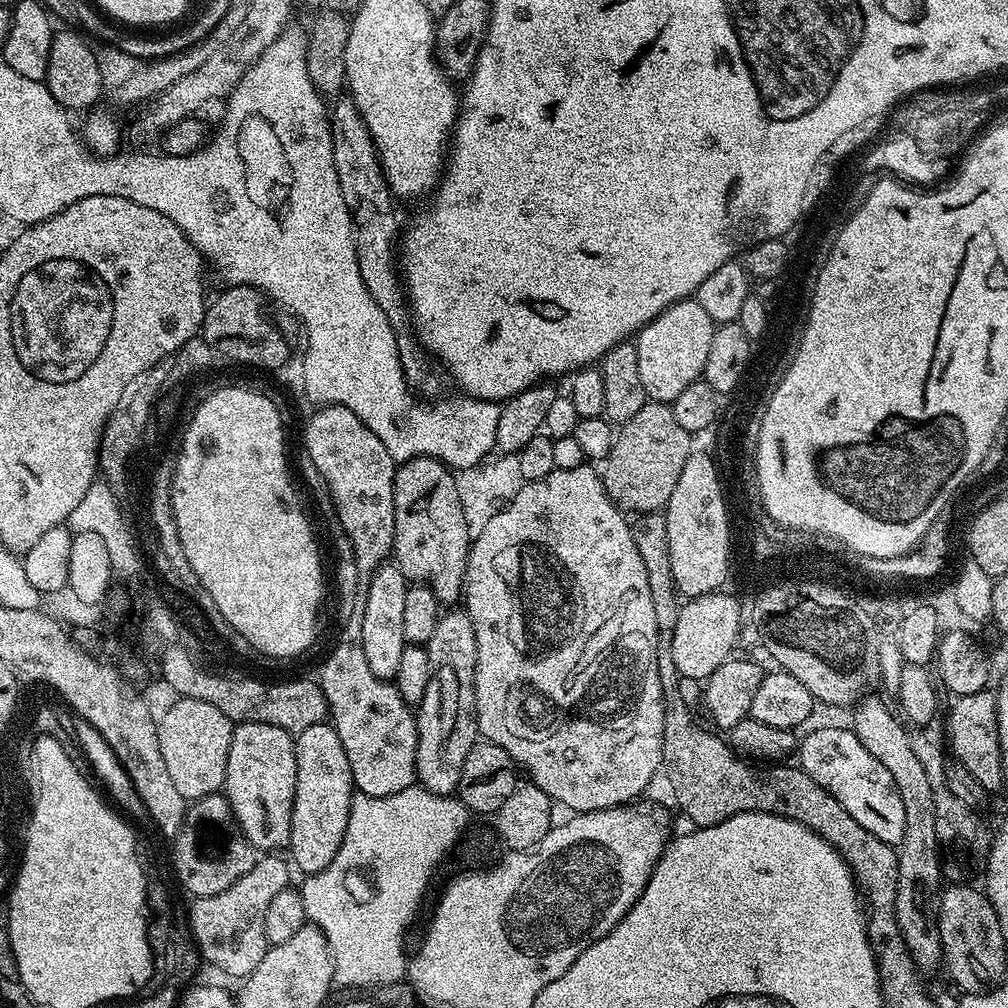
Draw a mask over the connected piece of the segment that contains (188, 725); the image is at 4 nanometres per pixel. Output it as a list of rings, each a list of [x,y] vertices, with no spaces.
[[[176,698],[173,701],[164,713],[159,713],[156,726],[166,771],[184,800],[191,802],[201,800],[203,796],[215,796],[224,786],[234,722],[226,718],[222,710],[210,706],[210,702],[194,698]]]

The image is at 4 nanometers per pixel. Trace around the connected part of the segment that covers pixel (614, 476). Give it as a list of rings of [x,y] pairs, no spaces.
[[[644,404],[630,422],[619,425],[612,452],[603,461],[602,479],[608,497],[628,514],[656,514],[667,509],[670,494],[682,478],[682,466],[693,454],[692,440],[693,433],[682,430],[675,420],[671,404]]]

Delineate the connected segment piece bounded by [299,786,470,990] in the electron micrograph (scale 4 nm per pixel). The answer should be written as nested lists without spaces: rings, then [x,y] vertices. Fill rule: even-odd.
[[[419,786],[389,796],[353,795],[346,834],[338,854],[334,854],[334,862],[326,870],[311,873],[299,889],[308,920],[320,928],[328,943],[332,978],[337,985],[351,989],[350,978],[354,972],[360,972],[360,987],[392,983],[401,976],[406,961],[404,931],[420,908],[432,871],[460,843],[469,827],[468,819],[468,807],[455,795],[439,796]]]

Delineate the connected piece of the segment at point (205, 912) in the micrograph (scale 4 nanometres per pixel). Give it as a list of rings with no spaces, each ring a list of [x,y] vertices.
[[[264,854],[257,859],[254,870],[234,886],[222,890],[222,894],[213,896],[198,896],[186,908],[188,926],[192,929],[192,938],[201,957],[204,956],[220,972],[228,976],[243,978],[250,975],[254,966],[262,962],[262,958],[269,950],[266,938],[266,906],[270,906],[270,898],[282,889],[289,887],[287,859],[279,860],[279,855]]]

